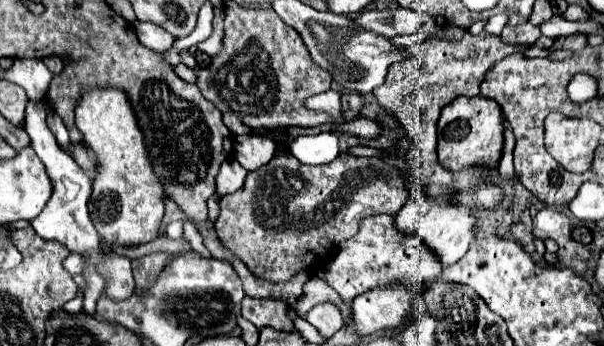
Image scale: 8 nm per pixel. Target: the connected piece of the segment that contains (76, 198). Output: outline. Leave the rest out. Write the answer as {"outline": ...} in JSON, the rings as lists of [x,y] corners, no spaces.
{"outline":[[[34,100],[28,102],[24,130],[28,132],[28,136],[32,140],[30,146],[36,150],[38,158],[44,162],[46,172],[48,172],[50,182],[52,182],[52,196],[46,202],[46,206],[42,208],[42,212],[36,218],[30,220],[30,226],[34,228],[34,232],[40,238],[44,238],[44,240],[58,240],[70,252],[78,252],[78,254],[84,254],[88,258],[88,266],[84,270],[84,278],[88,282],[88,288],[86,288],[86,294],[84,294],[84,312],[86,314],[96,314],[94,306],[96,306],[98,294],[102,294],[102,290],[106,288],[106,280],[98,274],[98,262],[104,256],[104,248],[100,246],[98,232],[94,230],[94,226],[90,222],[90,216],[88,216],[90,176],[58,146],[54,134],[46,126],[46,108],[44,108],[42,102],[34,102]]]}

